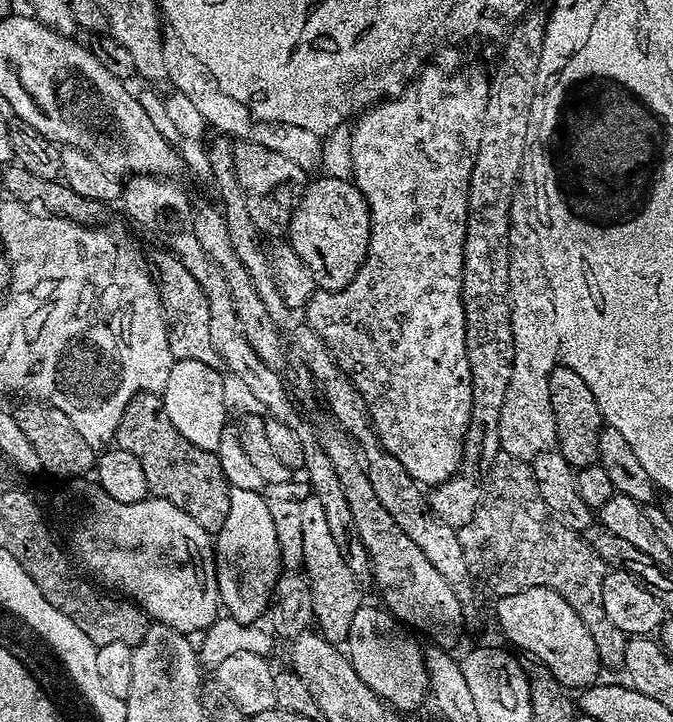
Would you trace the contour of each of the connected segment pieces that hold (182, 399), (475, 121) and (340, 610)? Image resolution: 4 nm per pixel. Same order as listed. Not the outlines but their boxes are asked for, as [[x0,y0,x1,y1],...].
[[160,356,228,452],[306,71,485,486],[300,495,362,646]]

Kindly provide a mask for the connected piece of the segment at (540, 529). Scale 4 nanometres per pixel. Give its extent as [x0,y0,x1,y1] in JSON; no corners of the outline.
[458,454,629,665]

